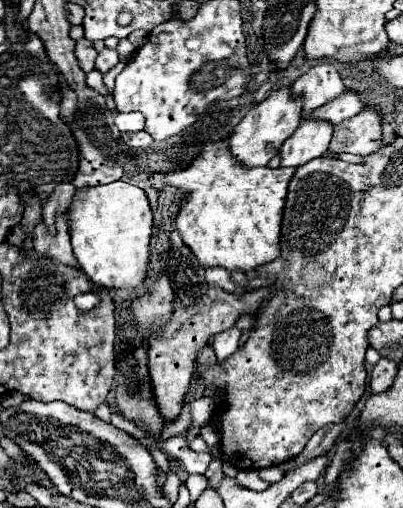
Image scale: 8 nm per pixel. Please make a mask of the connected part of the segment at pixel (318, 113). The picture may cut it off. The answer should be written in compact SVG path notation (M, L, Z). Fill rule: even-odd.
M350 91L350 93L344 93L344 95L340 95L338 99L326 103L326 105L318 107L318 109L312 113L312 119L330 121L332 125L338 125L338 123L346 121L348 117L358 115L362 109L364 109L362 99L358 97L356 91Z

